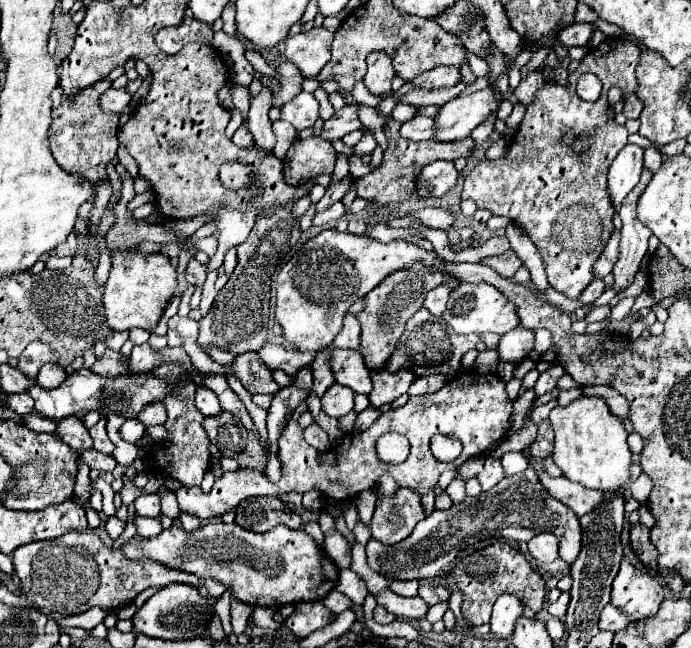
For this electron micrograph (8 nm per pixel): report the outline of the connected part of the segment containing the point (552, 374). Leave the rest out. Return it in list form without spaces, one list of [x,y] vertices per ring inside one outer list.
[[[553,364],[553,366],[547,368],[545,372],[541,372],[541,376],[539,376],[537,384],[535,384],[535,394],[541,396],[541,394],[553,390],[553,388],[557,386],[557,380],[559,380],[563,374],[565,374],[565,372],[563,372],[563,368],[561,368],[559,364]]]

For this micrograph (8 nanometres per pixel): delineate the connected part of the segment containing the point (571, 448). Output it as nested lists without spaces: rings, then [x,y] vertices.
[[[581,396],[565,408],[555,406],[549,414],[549,422],[555,430],[553,460],[565,478],[595,490],[617,490],[631,482],[633,452],[627,444],[627,430],[601,398]]]

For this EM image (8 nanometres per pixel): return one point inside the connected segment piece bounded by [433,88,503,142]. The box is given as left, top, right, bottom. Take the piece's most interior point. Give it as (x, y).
(455, 120)

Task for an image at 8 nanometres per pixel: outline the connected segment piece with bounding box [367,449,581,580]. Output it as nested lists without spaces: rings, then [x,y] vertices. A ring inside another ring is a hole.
[[[529,449],[523,451],[529,459],[529,468],[515,476],[505,476],[489,492],[481,492],[477,498],[467,498],[463,504],[453,504],[447,512],[435,510],[431,516],[421,520],[413,534],[399,542],[397,546],[383,546],[375,538],[367,544],[367,564],[375,572],[383,574],[387,580],[423,580],[439,576],[449,568],[461,550],[473,546],[481,540],[505,538],[517,542],[529,542],[539,532],[553,532],[559,538],[559,556],[573,564],[581,552],[581,526],[579,518],[563,502],[551,498],[549,492],[537,482],[537,474],[532,466]]]

